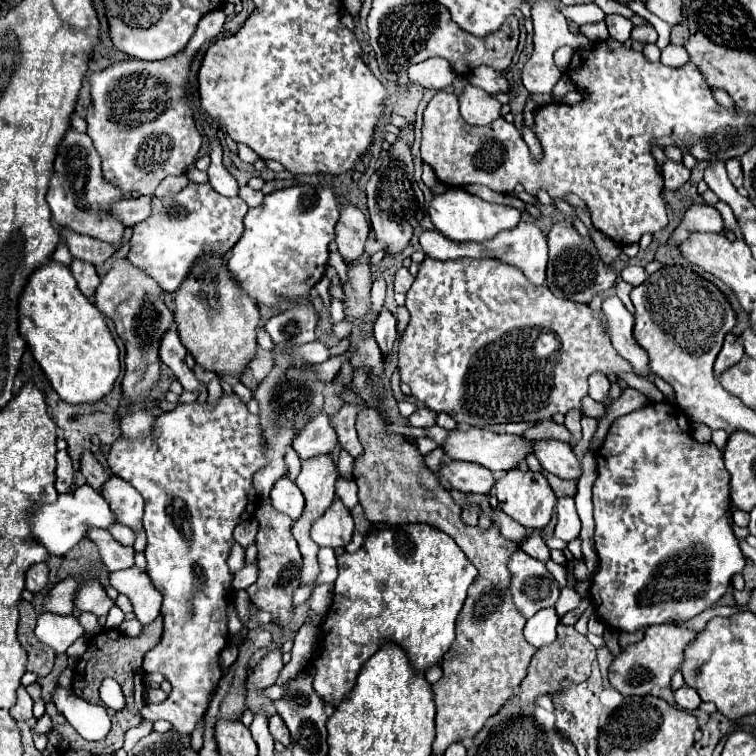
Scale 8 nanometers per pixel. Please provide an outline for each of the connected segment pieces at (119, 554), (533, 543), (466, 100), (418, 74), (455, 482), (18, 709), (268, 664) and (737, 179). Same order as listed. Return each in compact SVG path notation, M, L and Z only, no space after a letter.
M92 530L88 534L88 538L96 542L100 556L102 556L104 564L108 566L108 570L114 572L114 570L120 570L120 568L134 566L134 550L118 544L108 530Z
M530 534L520 548L522 548L528 556L532 556L532 558L536 558L536 560L540 560L540 562L548 562L548 560L550 560L550 550L548 550L548 546L542 542L542 538L540 538L538 534Z
M464 80L464 92L460 96L460 114L470 126L486 126L500 118L500 102L494 100L482 88L472 86Z
M430 58L408 68L408 80L422 88L444 90L452 84L454 78L456 74L452 72L450 64L444 62L444 58Z
M450 462L444 464L440 470L440 476L444 482L448 482L452 488L460 492L470 492L470 494L488 494L496 480L490 470L484 466L472 464L472 462Z
M24 686L18 688L18 702L12 708L12 718L14 720L28 720L28 718L32 718L32 698L26 692Z
M280 648L270 650L270 652L258 662L256 672L252 672L252 674L248 676L246 686L248 686L250 690L254 690L254 688L264 690L264 688L272 686L272 684L278 680L278 674L280 674L282 666L284 666L284 662L282 662L282 650L280 650Z
M734 158L734 160L726 160L726 170L728 170L728 178L730 182L740 188L742 186L742 166L740 166L740 160Z

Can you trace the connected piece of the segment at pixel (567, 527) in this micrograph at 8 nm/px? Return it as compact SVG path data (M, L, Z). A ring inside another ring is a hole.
M560 498L556 504L556 528L554 528L554 536L562 538L564 542L572 542L574 538L578 538L580 534L580 518L576 514L576 506L574 506L574 498Z

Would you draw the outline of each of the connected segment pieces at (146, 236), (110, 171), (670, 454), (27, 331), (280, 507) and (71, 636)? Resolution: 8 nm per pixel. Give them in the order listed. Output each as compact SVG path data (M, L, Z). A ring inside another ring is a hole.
M188 184L176 196L154 198L152 216L134 226L128 260L150 274L164 292L176 292L206 250L224 256L238 242L246 210L248 206L240 196L222 196L210 184Z
M222 10L208 12L200 20L188 46L176 56L158 62L126 60L90 74L92 104L86 114L86 134L92 138L102 158L104 178L124 194L154 194L156 186L166 176L180 176L194 164L202 146L202 134L184 98L184 88L194 54L204 42L214 42L222 32L224 20L226 16Z
M650 402L640 410L634 410L626 416L620 416L612 422L608 436L602 444L602 448L596 450L596 464L598 464L598 478L592 488L592 500L594 500L594 520L596 520L596 552L598 552L598 570L592 578L592 588L590 588L590 598L592 604L598 612L598 616L612 628L622 630L622 632L638 632L650 624L670 624L670 622L686 622L700 614L702 610L710 608L716 604L716 600L728 590L730 580L736 572L742 572L746 558L742 556L738 548L738 538L734 536L730 522L726 518L728 510L728 484L730 484L730 474L724 468L724 460L720 450L710 442L710 444L698 444L690 436L690 422L682 414L682 410L676 404L670 402Z
M50 260L34 270L20 296L20 334L52 388L68 404L92 404L112 392L120 374L118 346L104 316L78 290L72 272Z
M286 476L274 484L270 492L270 500L278 512L290 516L292 520L302 516L304 512L304 498L302 498L300 488L294 482L290 482Z
M42 612L36 622L36 636L42 644L54 648L56 654L64 654L82 634L84 628L74 614L50 614Z

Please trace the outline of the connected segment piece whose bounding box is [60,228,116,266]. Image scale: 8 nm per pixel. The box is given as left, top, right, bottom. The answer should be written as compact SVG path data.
M60 228L60 234L62 238L66 240L66 246L70 248L72 256L78 258L78 260L86 260L90 262L92 266L100 266L104 264L110 254L114 254L114 246L106 244L106 242L100 242L96 238L90 238L90 236L84 236L84 234L76 234L76 232L70 232L66 228Z

